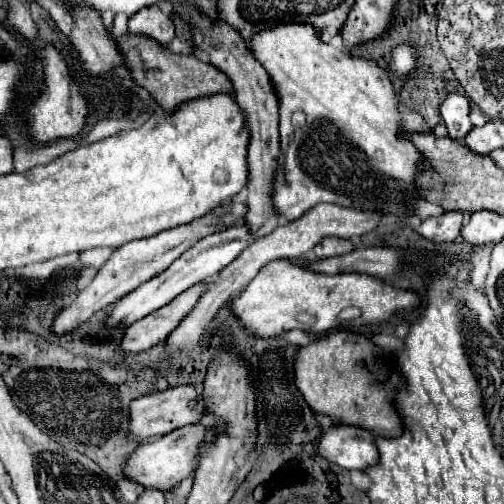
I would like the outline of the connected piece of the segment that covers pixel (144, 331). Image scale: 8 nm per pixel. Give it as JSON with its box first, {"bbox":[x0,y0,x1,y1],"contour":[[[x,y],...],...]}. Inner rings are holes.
{"bbox":[123,284,207,352],"contour":[[[195,284],[195,286],[187,288],[185,292],[181,292],[177,298],[173,298],[169,304],[147,314],[145,318],[133,322],[127,328],[127,334],[123,340],[123,350],[141,352],[141,350],[151,348],[157,342],[165,340],[179,326],[181,318],[185,318],[185,314],[189,314],[193,310],[193,306],[197,304],[197,300],[201,298],[201,294],[205,290],[207,288],[203,284]]]}

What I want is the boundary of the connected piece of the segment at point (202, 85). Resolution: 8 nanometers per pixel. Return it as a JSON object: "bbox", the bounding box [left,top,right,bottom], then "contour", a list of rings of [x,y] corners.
{"bbox":[109,26,233,112],"contour":[[[109,26],[109,34],[115,40],[119,54],[125,60],[125,66],[133,80],[143,86],[165,112],[173,112],[181,102],[201,98],[201,96],[211,96],[219,92],[233,94],[233,86],[227,80],[227,76],[217,70],[213,64],[201,62],[195,56],[185,56],[185,54],[175,54],[167,46],[155,42],[153,38],[147,36],[135,36],[125,32],[121,38],[113,36],[113,26]]]}

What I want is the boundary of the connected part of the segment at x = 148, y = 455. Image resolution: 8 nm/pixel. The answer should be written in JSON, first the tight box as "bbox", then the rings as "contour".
{"bbox":[125,422,219,490],"contour":[[[205,422],[177,428],[161,438],[155,438],[151,442],[141,444],[137,448],[137,452],[133,454],[133,458],[129,458],[129,462],[125,464],[125,476],[133,478],[137,484],[147,486],[147,488],[157,488],[157,490],[171,488],[195,472],[201,444],[213,442],[217,436],[219,436],[219,430],[211,424],[205,424]]]}

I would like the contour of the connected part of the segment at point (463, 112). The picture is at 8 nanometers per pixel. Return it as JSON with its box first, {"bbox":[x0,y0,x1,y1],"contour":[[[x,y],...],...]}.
{"bbox":[441,94,473,140],"contour":[[[449,94],[441,104],[441,116],[447,124],[449,138],[463,140],[467,132],[473,128],[469,120],[469,100],[461,94]]]}

